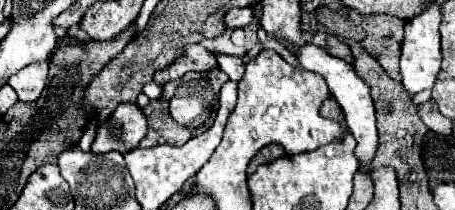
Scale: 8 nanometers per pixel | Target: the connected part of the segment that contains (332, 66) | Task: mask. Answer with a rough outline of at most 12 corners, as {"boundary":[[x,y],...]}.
{"boundary":[[283,44],[305,70],[327,80],[357,140],[355,156],[369,164],[377,150],[369,86],[353,66],[315,44]]}

